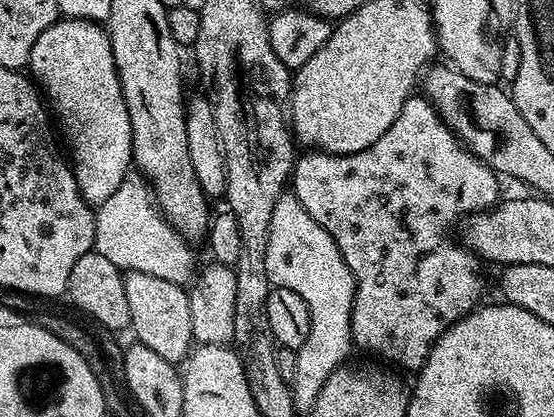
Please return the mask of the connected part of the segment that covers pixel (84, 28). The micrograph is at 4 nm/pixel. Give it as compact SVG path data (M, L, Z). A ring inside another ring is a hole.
M63 17L53 22L33 43L28 70L44 98L48 101L62 138L67 139L71 149L69 157L75 170L79 190L87 203L97 207L117 191L129 175L132 163L132 123L129 121L128 105L121 91L119 74L116 71L110 36L102 24L94 21L79 21L75 17Z

